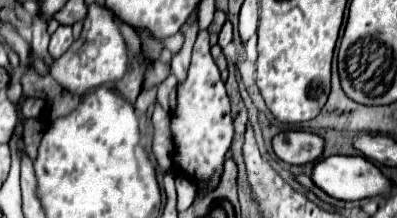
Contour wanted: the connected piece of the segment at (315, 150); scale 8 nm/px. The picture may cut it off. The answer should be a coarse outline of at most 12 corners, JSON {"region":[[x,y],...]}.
{"region":[[276,134],[272,148],[282,162],[304,166],[324,154],[318,134]]}

